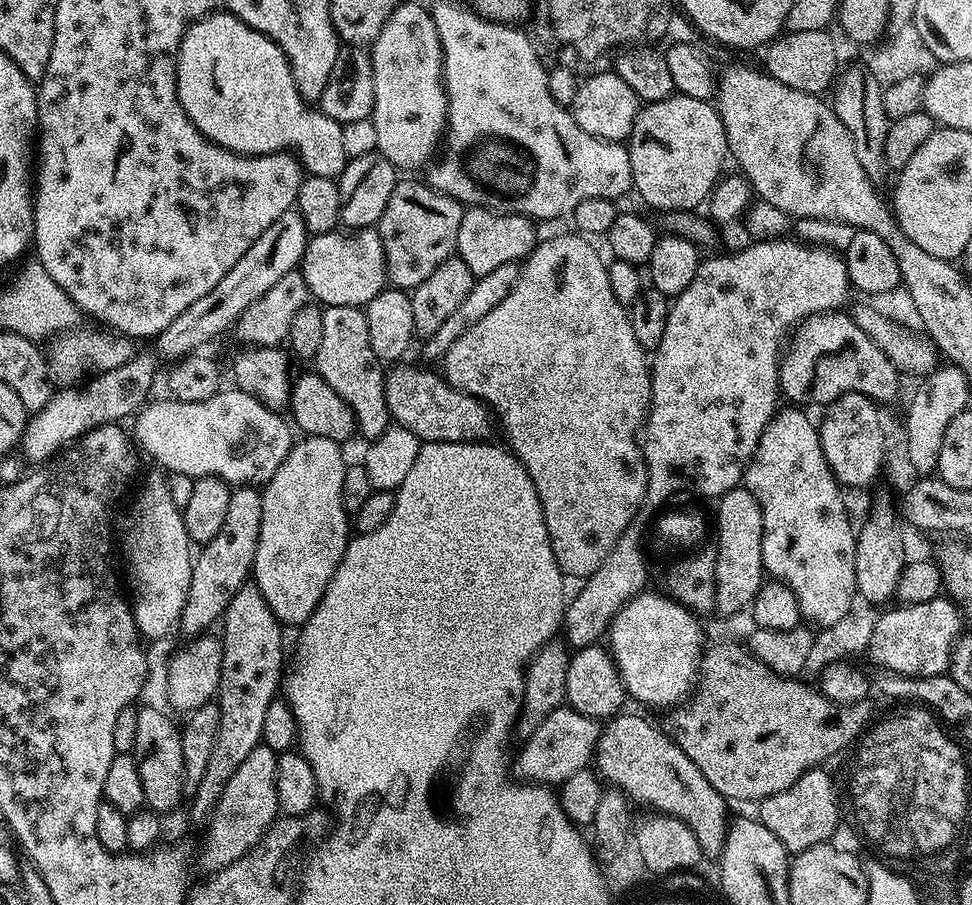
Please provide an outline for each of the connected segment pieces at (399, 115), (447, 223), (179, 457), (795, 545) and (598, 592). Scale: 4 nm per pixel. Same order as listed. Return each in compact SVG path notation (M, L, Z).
M401 2L386 18L386 26L370 45L372 73L374 74L374 106L370 117L372 132L376 135L375 151L385 156L398 170L420 168L433 159L448 118L448 99L444 93L444 55L438 38L438 30L432 21L432 13L420 4Z
M401 179L382 210L378 231L384 251L383 271L391 287L411 290L426 282L444 260L452 257L458 242L458 226L462 224L465 205L447 196L427 182Z
M229 386L229 388L227 388L228 387L225 387L223 390L214 393L209 400L203 400L202 402L182 402L181 400L165 398L165 400L153 399L151 402L145 403L144 407L141 408L139 412L135 413L134 416L134 421L136 420L136 436L134 432L134 440L138 448L138 443L140 443L141 449L139 448L139 451L141 453L144 451L148 456L153 456L153 458L165 468L163 471L165 473L170 472L168 474L171 474L173 477L188 476L195 478L197 476L213 476L219 480L225 480L230 486L263 486L267 484L268 479L276 473L278 466L282 466L286 454L292 449L294 443L294 435L292 436L293 429L290 427L289 421L285 419L285 417L285 421L280 417L283 415L281 415L277 409L266 407L262 402L258 402L258 398L246 394L238 387Z
M788 406L783 410L777 411L772 421L766 426L766 430L762 430L762 438L758 442L758 446L752 455L752 461L748 467L744 469L743 487L748 489L750 494L754 494L754 498L758 498L758 506L762 510L762 522L764 523L764 537L762 538L762 562L764 563L764 571L769 577L781 580L786 586L790 586L790 590L794 590L794 594L800 603L800 615L805 621L811 622L813 625L819 626L821 629L834 626L836 622L840 622L847 612L850 610L851 600L858 595L856 591L856 571L854 570L854 558L856 557L856 532L854 524L852 528L852 520L848 517L848 508L844 505L844 500L840 497L842 491L841 485L838 483L835 474L827 464L826 456L823 453L822 442L819 438L820 429L807 416L807 411L801 410L796 406Z
M636 522L629 524L602 562L602 566L598 566L598 570L594 570L594 574L581 583L584 585L577 590L576 597L567 601L562 621L562 636L573 649L597 643L607 633L608 625L620 607L630 598L645 591L648 568L644 565L644 548L640 545L638 525Z

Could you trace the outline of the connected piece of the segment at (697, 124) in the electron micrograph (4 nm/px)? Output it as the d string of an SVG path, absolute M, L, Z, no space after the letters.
M673 94L662 101L654 101L652 103L645 103L639 109L636 120L633 122L632 132L629 133L626 139L626 147L628 150L628 169L632 172L632 188L637 192L646 203L652 208L657 208L660 214L665 212L687 212L689 210L696 210L696 208L705 203L712 195L712 189L716 187L718 181L721 179L722 173L725 171L724 159L729 159L730 153L728 151L728 139L726 138L726 130L724 123L720 117L719 111L715 107L711 108L711 103L708 100L699 100L698 98L690 98L683 94Z

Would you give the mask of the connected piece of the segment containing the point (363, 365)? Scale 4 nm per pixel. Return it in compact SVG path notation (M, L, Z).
M327 306L322 314L322 344L314 361L314 371L319 374L350 406L356 419L359 435L371 442L390 427L390 417L384 393L385 369L382 362L370 350L370 332L366 327L366 314L363 307Z

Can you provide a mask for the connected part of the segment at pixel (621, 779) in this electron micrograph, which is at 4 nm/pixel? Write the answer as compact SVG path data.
M621 714L612 717L601 727L600 740L596 743L594 768L611 787L622 791L633 805L645 804L648 810L673 816L686 826L690 826L690 830L694 830L694 838L698 838L698 846L705 857L716 858L724 851L724 840L728 836L730 823L729 801L725 800L722 794L718 794L718 790L714 790L710 782L706 782L702 770L698 770L698 766L694 766L694 762L686 758L684 751L672 741L663 727L655 728L650 721L643 720L640 716Z

